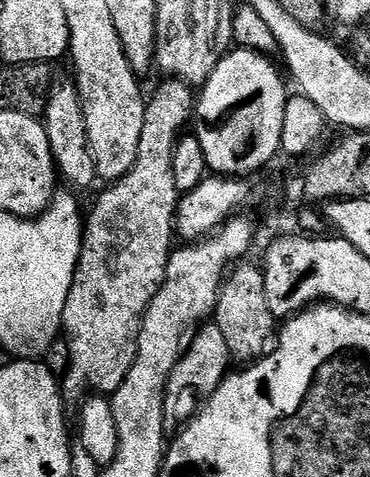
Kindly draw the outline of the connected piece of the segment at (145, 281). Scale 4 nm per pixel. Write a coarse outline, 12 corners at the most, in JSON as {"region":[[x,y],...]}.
{"region":[[161,79],[96,200],[62,314],[65,397],[111,394],[174,251],[197,93]]}

